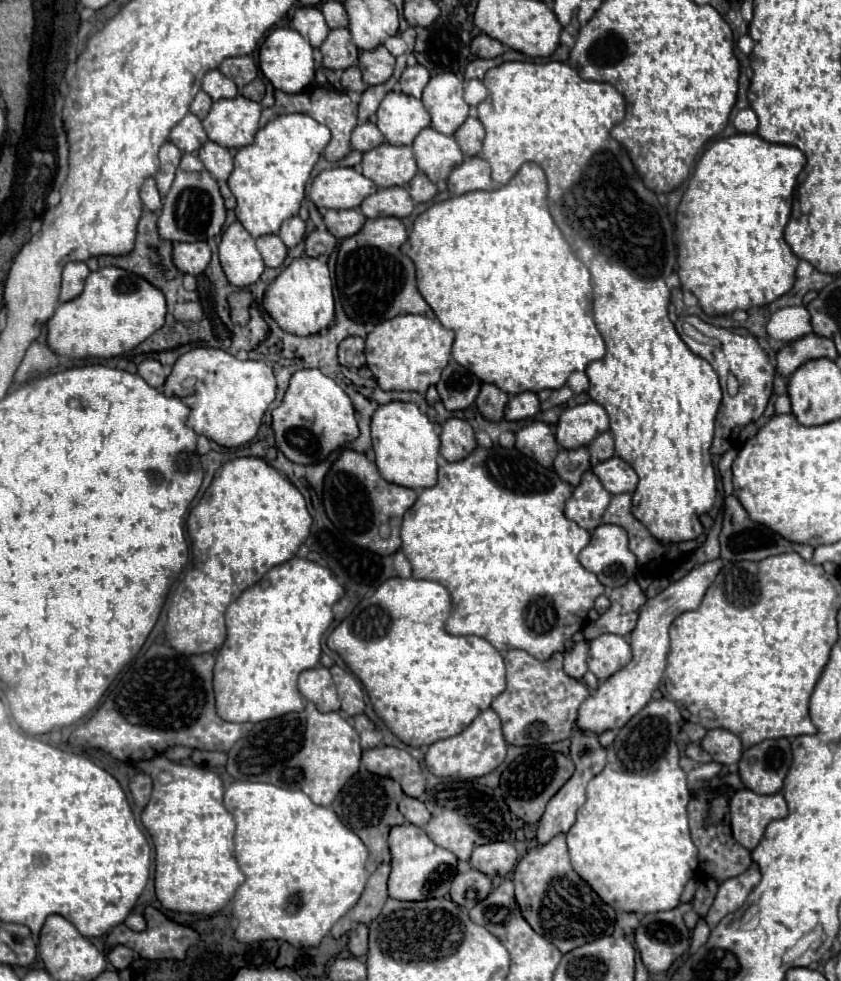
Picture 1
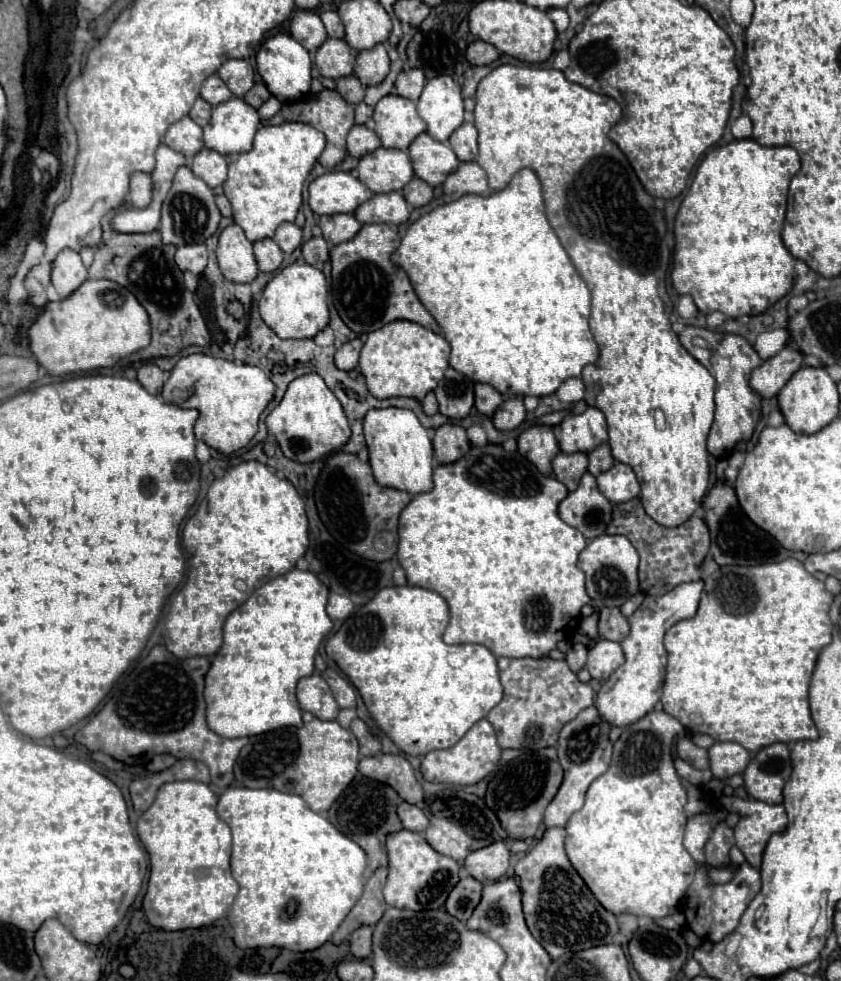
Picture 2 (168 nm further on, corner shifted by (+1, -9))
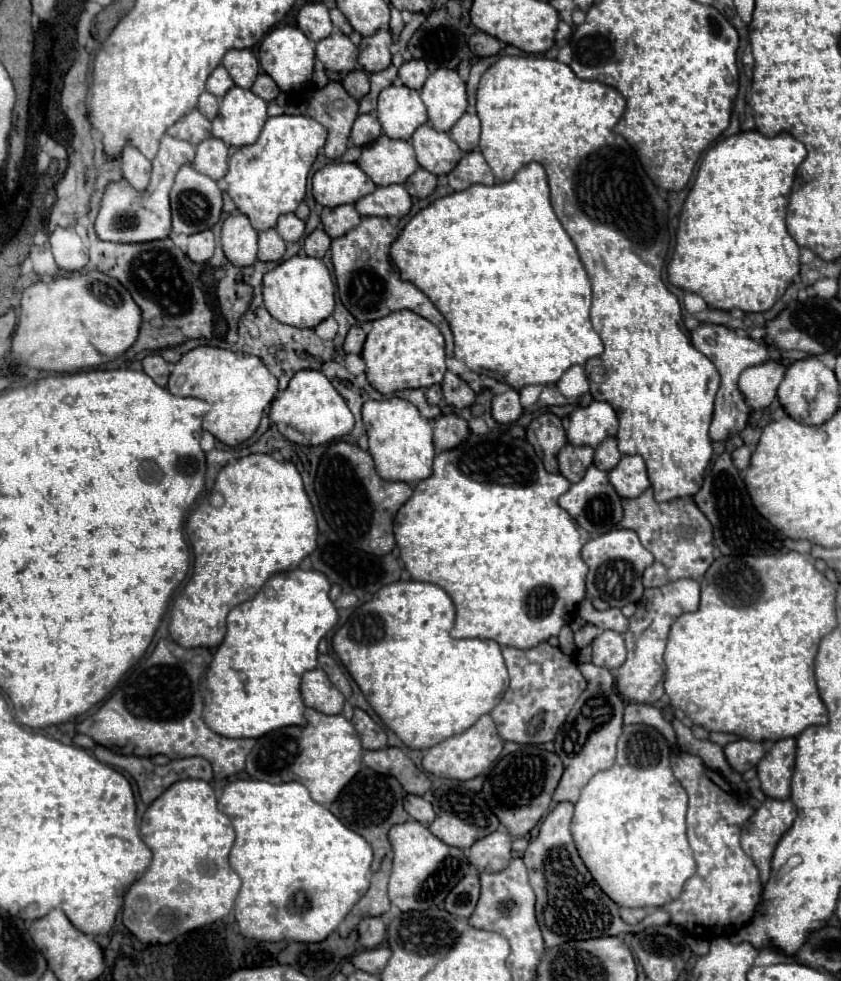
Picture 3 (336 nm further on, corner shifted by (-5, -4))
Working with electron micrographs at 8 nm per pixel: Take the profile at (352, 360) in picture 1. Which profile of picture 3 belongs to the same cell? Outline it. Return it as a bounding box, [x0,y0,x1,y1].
[343,325,365,355]

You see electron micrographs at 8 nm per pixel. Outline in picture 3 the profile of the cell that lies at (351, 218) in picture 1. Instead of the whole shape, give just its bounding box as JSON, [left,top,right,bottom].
[321,205,361,239]

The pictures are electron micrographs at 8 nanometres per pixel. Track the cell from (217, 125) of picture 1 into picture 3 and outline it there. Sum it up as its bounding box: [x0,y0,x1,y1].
[213,85,267,147]

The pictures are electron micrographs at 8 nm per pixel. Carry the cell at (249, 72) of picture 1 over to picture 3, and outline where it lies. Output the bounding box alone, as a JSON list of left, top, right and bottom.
[221,49,259,89]

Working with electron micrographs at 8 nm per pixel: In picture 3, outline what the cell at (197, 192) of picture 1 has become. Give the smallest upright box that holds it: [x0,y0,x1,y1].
[171,165,221,233]

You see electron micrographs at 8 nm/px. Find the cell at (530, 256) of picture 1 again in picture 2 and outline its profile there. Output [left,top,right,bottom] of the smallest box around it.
[391,168,599,396]

